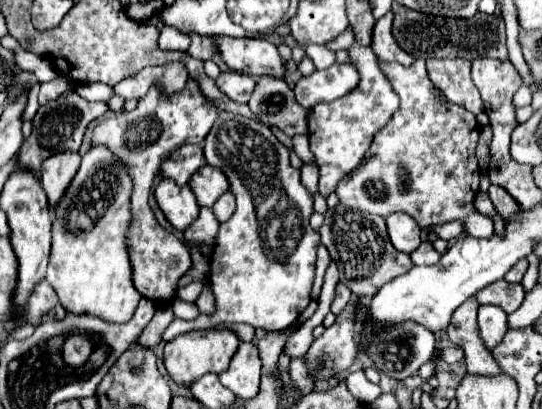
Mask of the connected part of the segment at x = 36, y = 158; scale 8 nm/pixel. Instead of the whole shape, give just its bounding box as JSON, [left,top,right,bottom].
[19,92,107,174]

